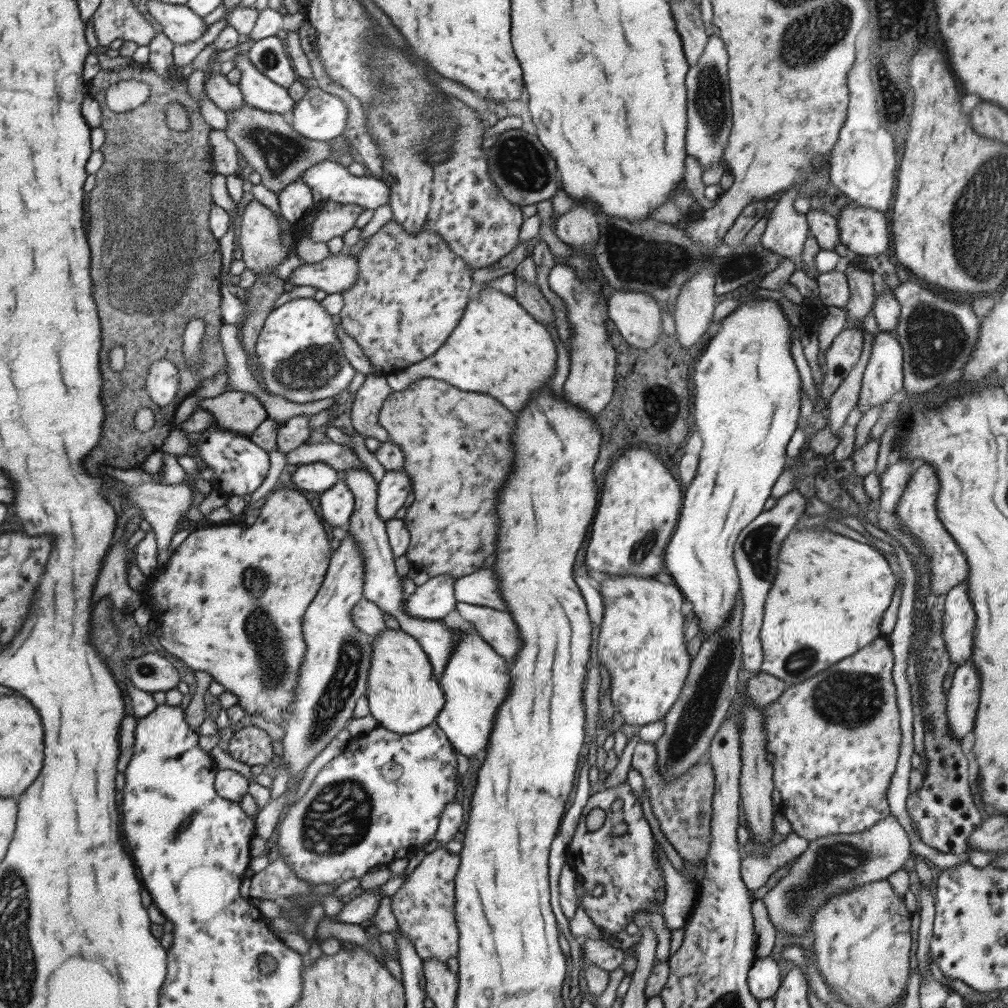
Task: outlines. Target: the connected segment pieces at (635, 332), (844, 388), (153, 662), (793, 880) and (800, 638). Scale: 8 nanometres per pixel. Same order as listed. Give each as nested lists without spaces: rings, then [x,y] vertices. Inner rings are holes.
[[[610,290],[607,316],[623,340],[635,348],[651,348],[661,334],[661,314],[649,294]]]
[[[863,331],[863,347],[861,347],[861,355],[851,367],[846,378],[841,380],[839,386],[833,391],[829,397],[827,408],[829,408],[829,432],[831,436],[835,436],[839,432],[839,428],[845,424],[847,414],[851,412],[858,400],[861,388],[861,379],[864,368],[869,360],[871,346],[873,344],[873,335]]]
[[[153,652],[132,657],[126,669],[133,686],[146,693],[167,692],[176,688],[179,682],[177,668],[165,657]]]
[[[889,816],[853,834],[827,835],[811,840],[807,849],[794,862],[787,874],[782,876],[761,898],[769,923],[793,936],[809,932],[809,923],[817,907],[839,891],[853,889],[857,885],[886,879],[889,874],[902,868],[910,856],[909,838],[899,821]]]
[[[811,527],[805,529],[791,529],[787,535],[785,535],[785,538],[781,541],[777,554],[777,576],[774,576],[774,578],[775,580],[771,583],[773,588],[769,587],[762,608],[762,624],[759,630],[762,663],[761,666],[759,666],[759,671],[763,671],[763,673],[767,673],[779,680],[785,681],[787,686],[799,683],[821,672],[821,670],[839,662],[841,659],[847,658],[850,654],[867,646],[872,640],[877,639],[880,634],[879,623],[881,622],[881,616],[883,616],[883,612],[887,610],[887,606],[889,606],[889,602],[891,602],[891,596],[893,596],[893,590],[895,590],[895,578],[891,574],[889,564],[879,552],[868,545],[839,535],[830,530],[811,529]]]

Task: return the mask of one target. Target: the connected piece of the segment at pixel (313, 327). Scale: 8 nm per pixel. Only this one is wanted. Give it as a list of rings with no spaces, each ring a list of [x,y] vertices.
[[[312,298],[289,300],[269,312],[259,330],[259,336],[255,340],[255,357],[257,357],[255,366],[257,367],[257,363],[259,363],[258,370],[262,375],[265,389],[297,404],[331,398],[335,394],[339,394],[341,390],[345,390],[356,371],[345,359],[341,341],[335,335],[335,328],[337,325],[333,321],[333,316],[325,312],[325,308],[321,306],[320,302],[315,302]]]

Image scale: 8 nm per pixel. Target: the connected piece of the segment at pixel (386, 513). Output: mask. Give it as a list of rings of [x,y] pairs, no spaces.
[[[389,470],[376,483],[376,512],[383,522],[393,519],[411,492],[409,475],[400,470]]]

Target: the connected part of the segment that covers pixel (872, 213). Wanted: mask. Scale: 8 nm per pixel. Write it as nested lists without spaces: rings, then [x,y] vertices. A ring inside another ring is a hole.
[[[852,201],[838,210],[839,244],[847,247],[850,255],[877,256],[889,246],[889,232],[885,216],[873,208],[863,208]]]

